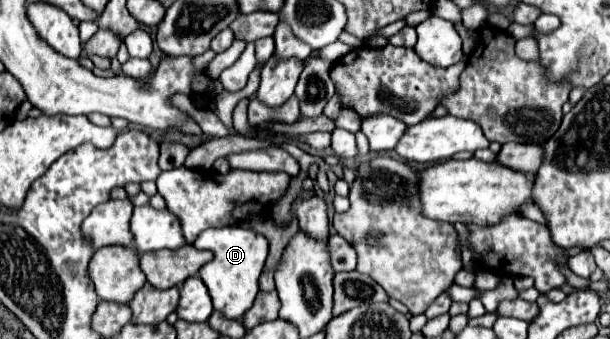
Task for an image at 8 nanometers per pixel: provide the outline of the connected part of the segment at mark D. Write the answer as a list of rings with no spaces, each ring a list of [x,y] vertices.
[[[223,226],[205,230],[201,236],[197,236],[193,246],[199,250],[211,250],[215,254],[215,258],[199,270],[199,278],[209,290],[213,308],[223,312],[227,318],[241,318],[253,306],[259,292],[259,274],[269,254],[269,240],[251,228]]]

